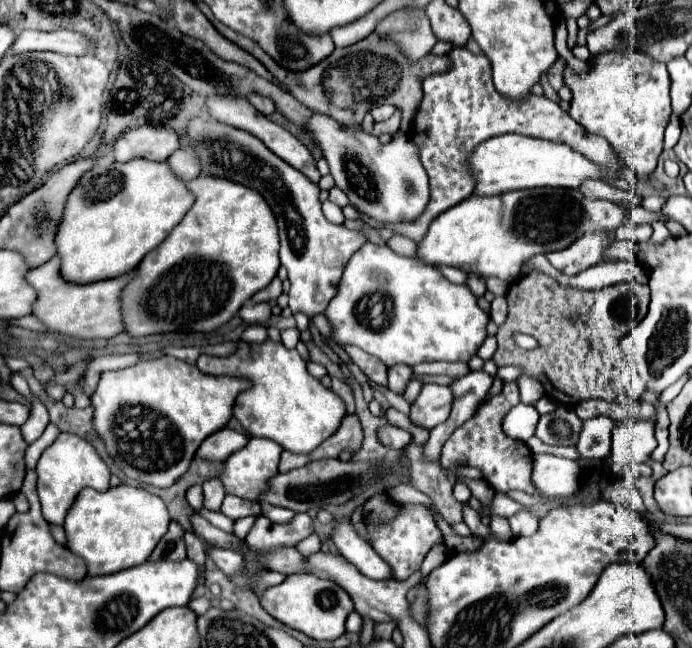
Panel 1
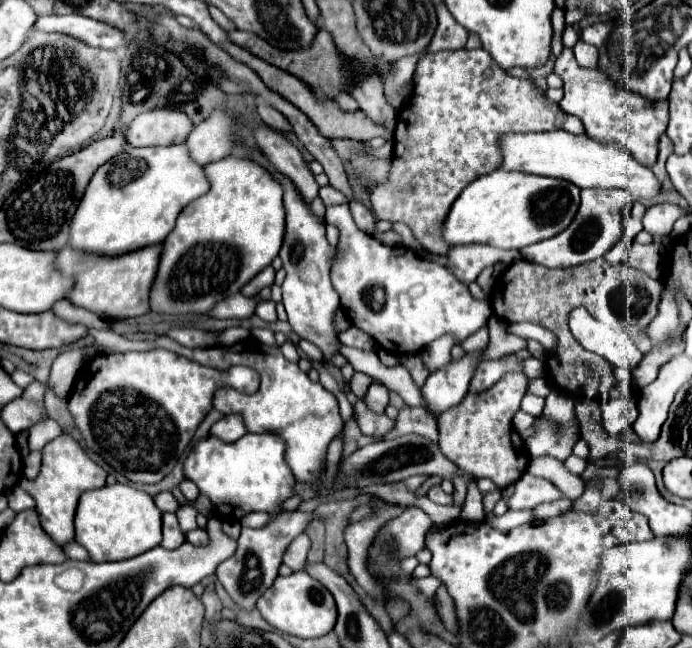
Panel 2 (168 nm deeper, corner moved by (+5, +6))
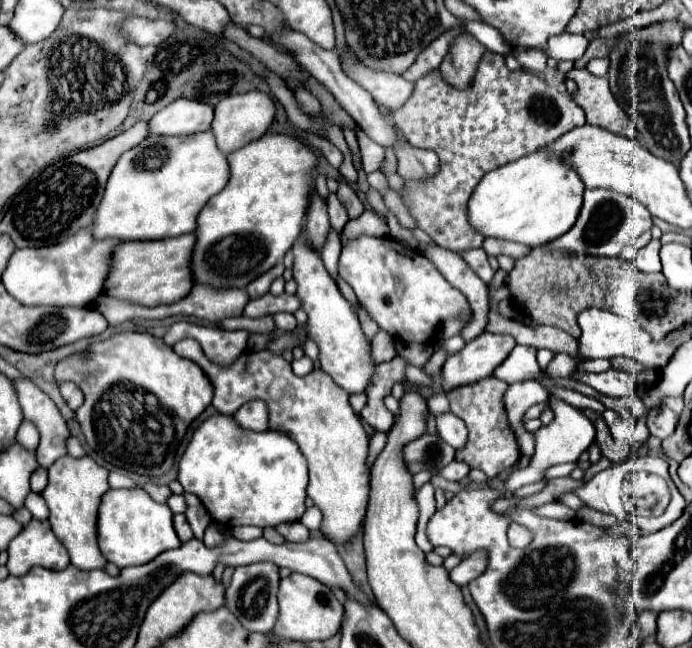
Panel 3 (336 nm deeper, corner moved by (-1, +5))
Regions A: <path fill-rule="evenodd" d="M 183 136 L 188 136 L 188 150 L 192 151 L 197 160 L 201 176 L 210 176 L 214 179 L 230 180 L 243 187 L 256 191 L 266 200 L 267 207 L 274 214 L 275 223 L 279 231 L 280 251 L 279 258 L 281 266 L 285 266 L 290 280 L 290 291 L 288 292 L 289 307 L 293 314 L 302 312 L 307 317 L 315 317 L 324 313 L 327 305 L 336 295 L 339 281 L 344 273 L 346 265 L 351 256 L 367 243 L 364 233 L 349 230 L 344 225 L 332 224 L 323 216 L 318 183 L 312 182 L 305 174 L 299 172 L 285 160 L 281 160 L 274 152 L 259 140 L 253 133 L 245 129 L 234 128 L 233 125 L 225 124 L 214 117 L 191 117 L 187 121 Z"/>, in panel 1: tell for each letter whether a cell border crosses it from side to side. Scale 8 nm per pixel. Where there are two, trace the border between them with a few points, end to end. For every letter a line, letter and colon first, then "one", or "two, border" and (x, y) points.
A: one

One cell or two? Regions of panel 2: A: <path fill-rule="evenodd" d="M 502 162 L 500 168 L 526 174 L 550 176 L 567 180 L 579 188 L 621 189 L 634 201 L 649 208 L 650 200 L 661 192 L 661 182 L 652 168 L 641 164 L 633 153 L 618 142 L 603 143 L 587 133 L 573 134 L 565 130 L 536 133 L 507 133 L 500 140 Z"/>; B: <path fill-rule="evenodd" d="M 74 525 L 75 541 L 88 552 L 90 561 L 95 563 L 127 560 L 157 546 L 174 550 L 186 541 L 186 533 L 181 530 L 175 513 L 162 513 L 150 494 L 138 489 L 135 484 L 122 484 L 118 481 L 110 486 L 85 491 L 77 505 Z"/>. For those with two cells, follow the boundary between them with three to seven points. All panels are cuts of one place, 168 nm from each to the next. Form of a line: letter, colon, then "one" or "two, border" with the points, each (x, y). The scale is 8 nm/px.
A: one
B: two, border (162, 513), (161, 529), (160, 545)

